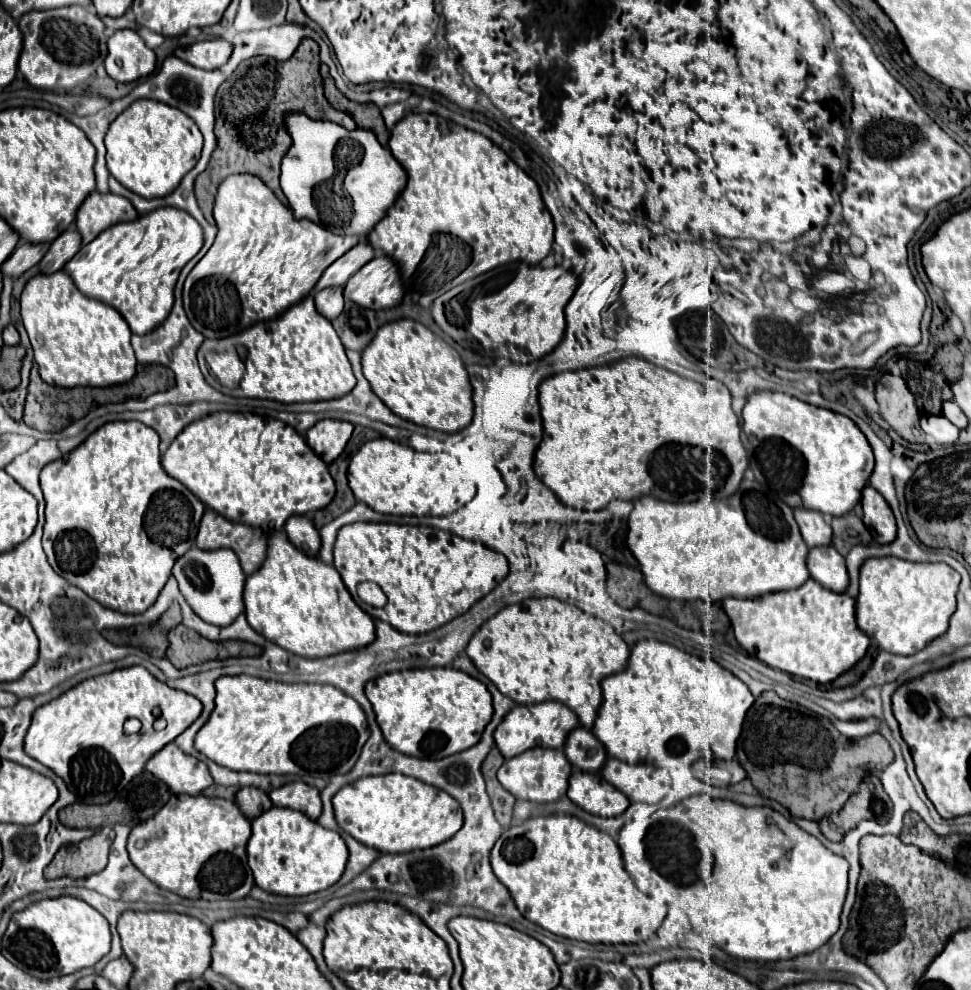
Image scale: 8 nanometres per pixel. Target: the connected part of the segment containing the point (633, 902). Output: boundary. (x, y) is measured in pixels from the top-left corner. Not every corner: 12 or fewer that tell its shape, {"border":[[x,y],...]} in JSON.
{"border":[[569,814],[509,826],[491,868],[527,920],[643,942],[667,902]]}

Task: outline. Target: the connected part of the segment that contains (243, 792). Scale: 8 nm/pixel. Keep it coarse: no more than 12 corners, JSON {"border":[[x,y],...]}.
{"border":[[245,786],[235,794],[241,812],[253,820],[271,808],[267,792]]}

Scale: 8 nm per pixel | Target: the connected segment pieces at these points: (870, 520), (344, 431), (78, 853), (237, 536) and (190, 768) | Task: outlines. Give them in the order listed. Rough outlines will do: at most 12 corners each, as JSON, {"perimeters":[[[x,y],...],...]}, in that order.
{"perimeters":[[[875,488],[861,492],[863,524],[879,544],[897,534],[893,512]],[[325,418],[307,432],[319,458],[331,464],[347,446],[351,422]],[[113,828],[61,846],[47,878],[85,878],[107,866]],[[207,508],[195,544],[231,548],[249,576],[265,560],[267,534]],[[173,742],[147,762],[173,794],[199,794],[207,766]]]}

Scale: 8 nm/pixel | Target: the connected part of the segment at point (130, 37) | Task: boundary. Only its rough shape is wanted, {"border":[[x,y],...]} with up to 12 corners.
{"border":[[135,30],[107,40],[105,70],[133,82],[155,70],[155,52]]}

